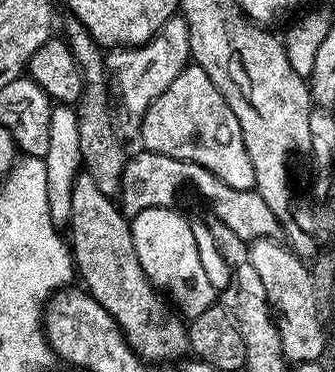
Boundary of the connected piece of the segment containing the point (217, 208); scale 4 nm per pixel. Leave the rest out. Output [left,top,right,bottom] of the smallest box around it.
[118,149,281,241]

